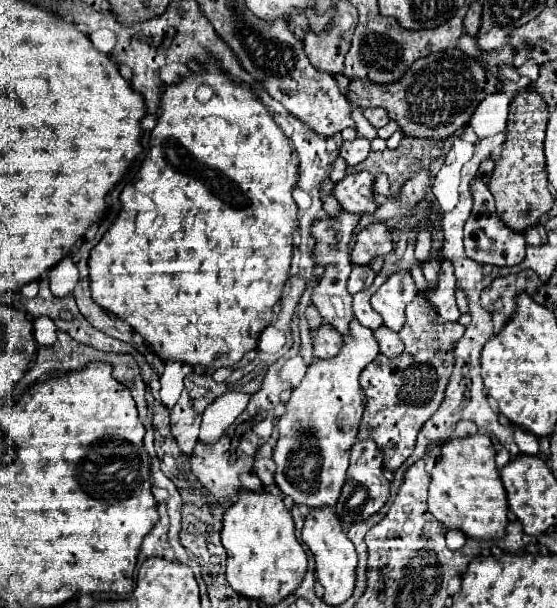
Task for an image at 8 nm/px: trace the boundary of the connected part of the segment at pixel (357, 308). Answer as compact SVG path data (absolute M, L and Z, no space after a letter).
M383 273L377 274L370 288L360 292L358 296L354 296L354 314L356 314L358 322L370 330L376 330L382 324L382 316L370 306L370 298L388 277L389 275Z

